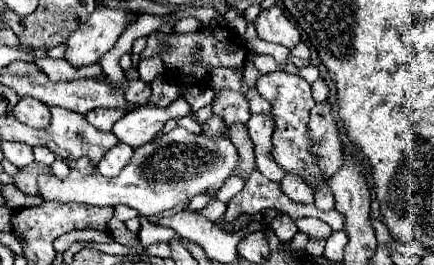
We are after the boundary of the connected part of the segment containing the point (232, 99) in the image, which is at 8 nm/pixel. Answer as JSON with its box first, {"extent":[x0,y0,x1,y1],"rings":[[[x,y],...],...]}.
{"extent":[212,90,250,128],"rings":[[[222,90],[216,94],[212,102],[212,112],[224,120],[224,124],[230,128],[234,124],[248,124],[250,120],[250,106],[244,92],[236,90]]]}

